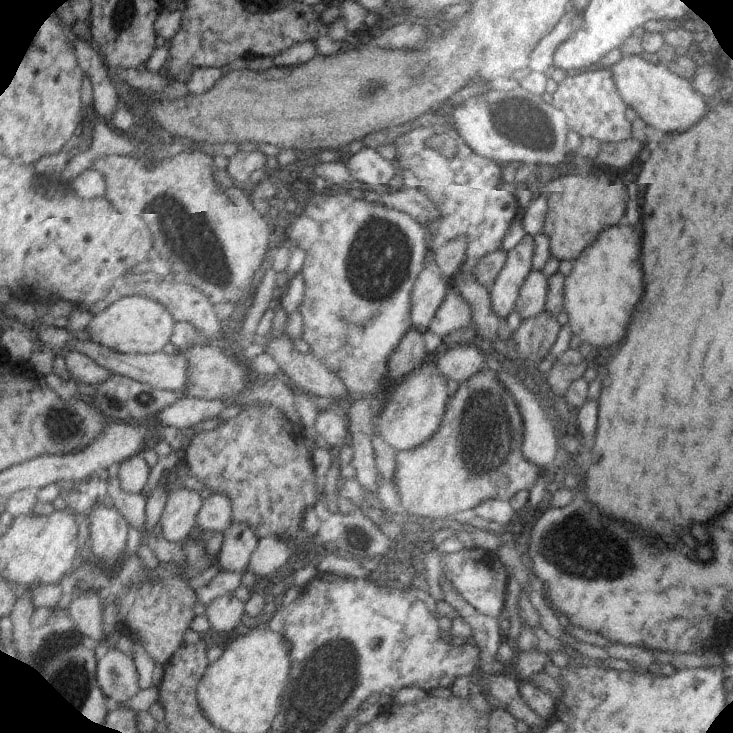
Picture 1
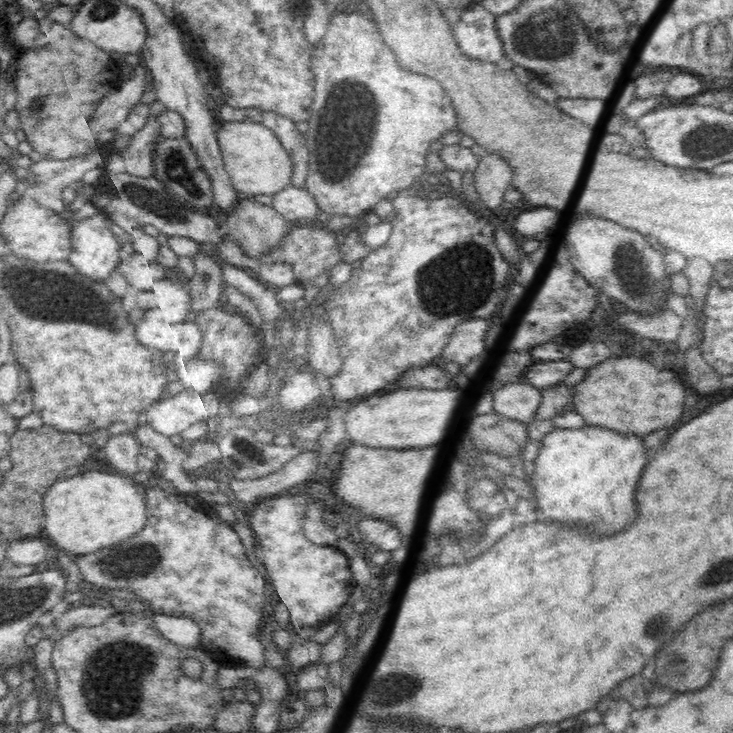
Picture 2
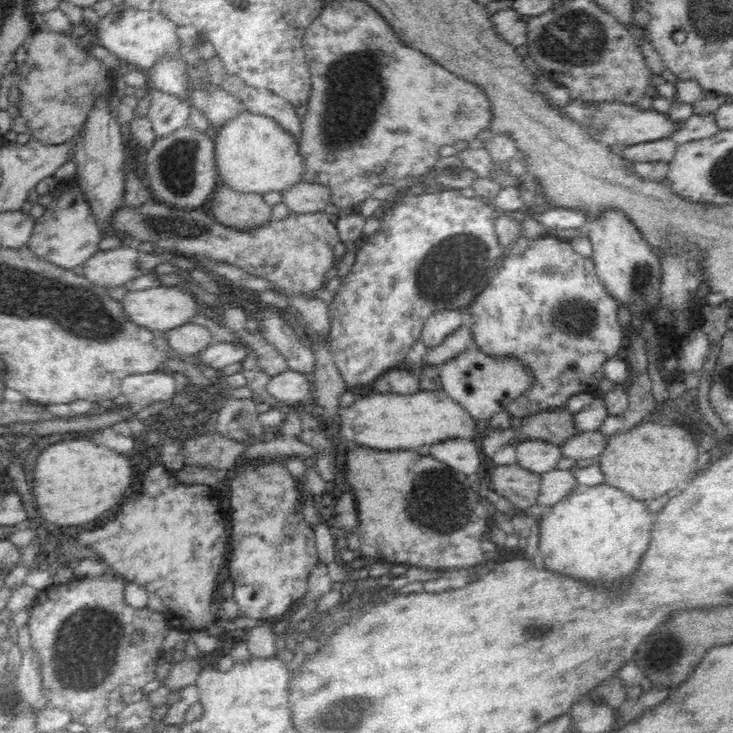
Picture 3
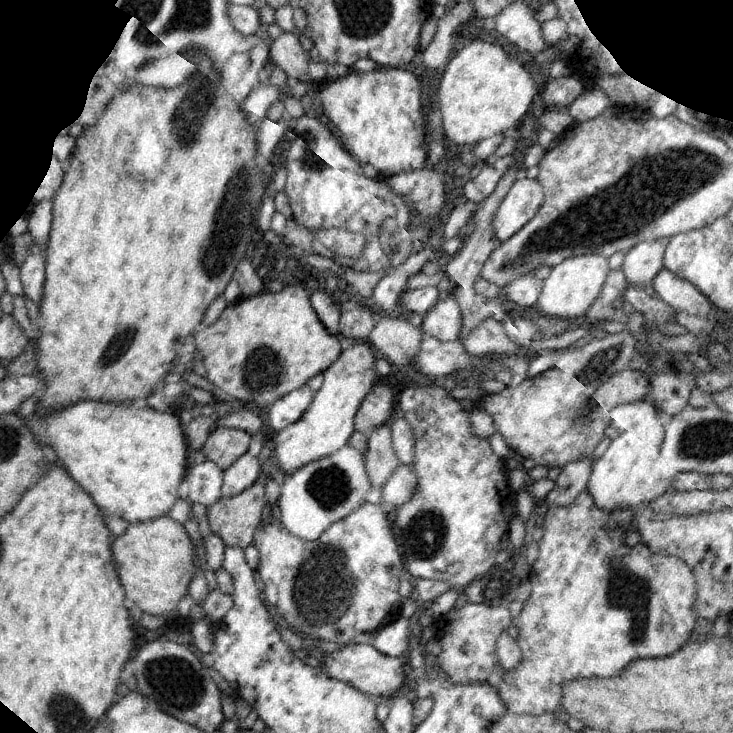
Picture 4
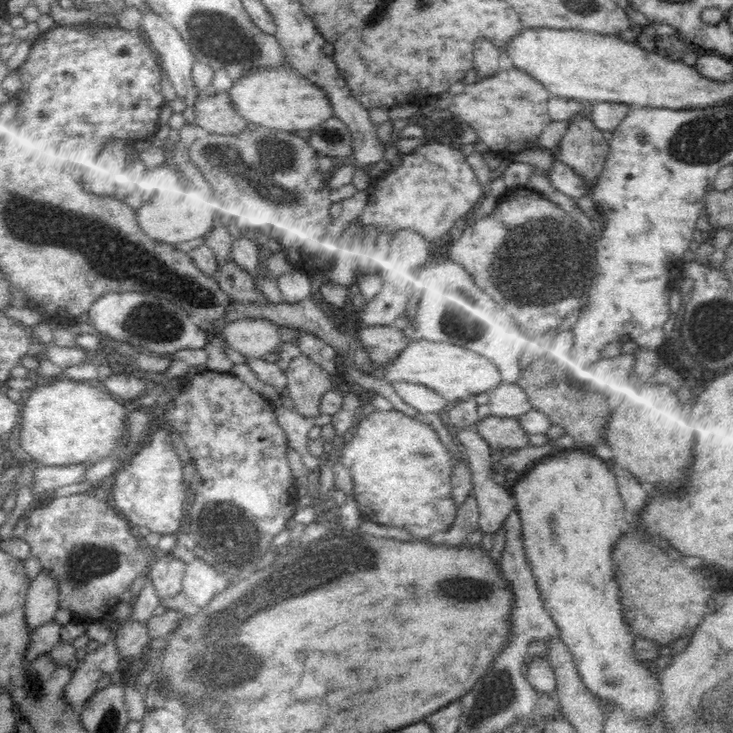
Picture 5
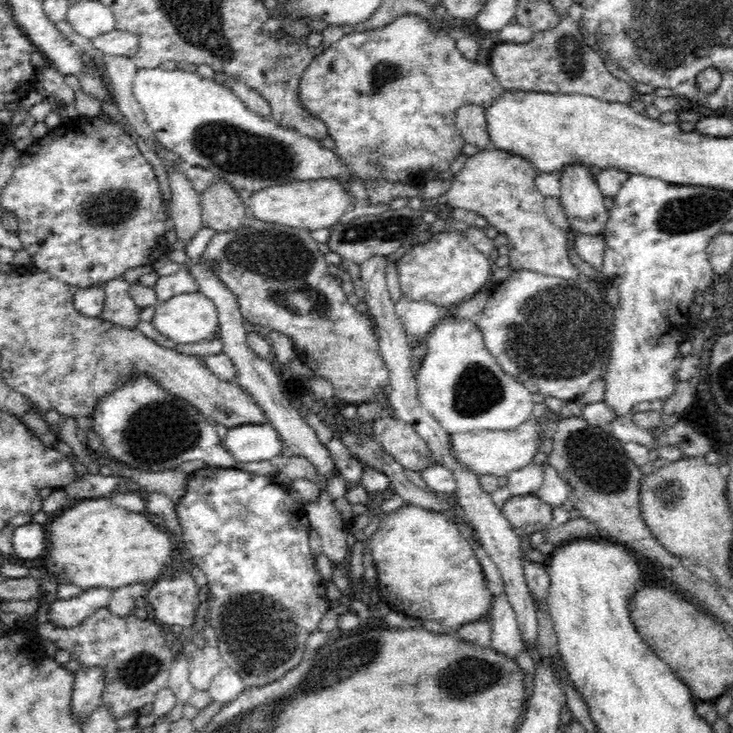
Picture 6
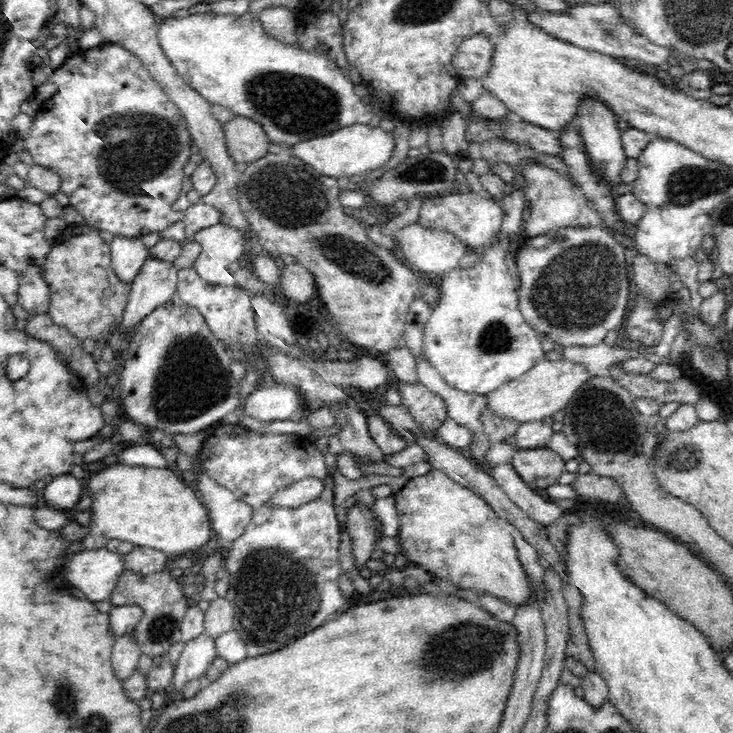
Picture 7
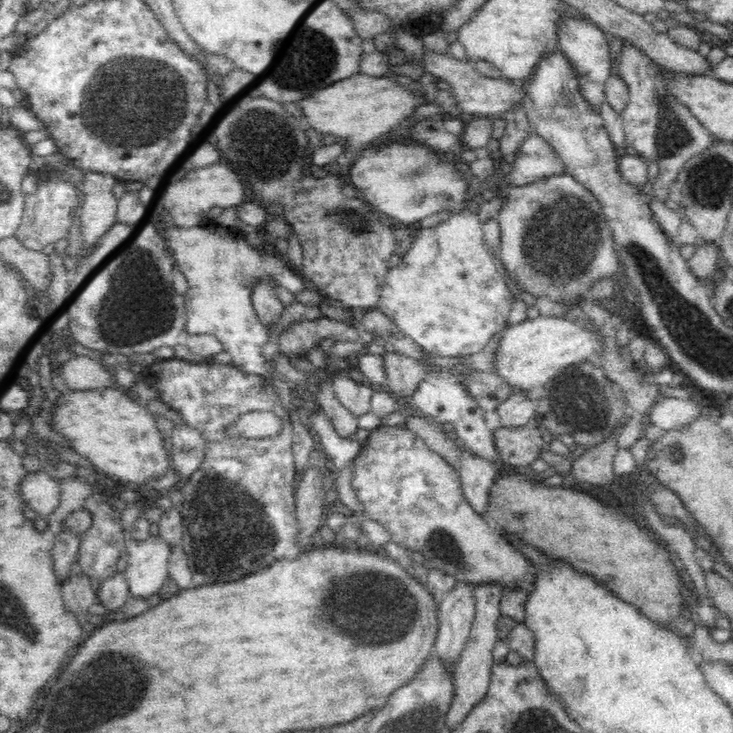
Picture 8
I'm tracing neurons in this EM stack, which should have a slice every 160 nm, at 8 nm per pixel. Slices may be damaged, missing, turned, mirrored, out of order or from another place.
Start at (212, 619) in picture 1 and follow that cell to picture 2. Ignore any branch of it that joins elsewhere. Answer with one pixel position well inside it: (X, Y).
(122, 453)

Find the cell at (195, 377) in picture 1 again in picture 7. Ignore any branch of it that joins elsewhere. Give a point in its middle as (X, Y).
(247, 142)

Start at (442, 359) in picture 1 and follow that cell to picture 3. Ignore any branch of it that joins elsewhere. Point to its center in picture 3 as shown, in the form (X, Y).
(464, 456)

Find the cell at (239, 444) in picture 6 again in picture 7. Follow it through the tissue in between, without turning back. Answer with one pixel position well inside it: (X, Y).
(268, 404)

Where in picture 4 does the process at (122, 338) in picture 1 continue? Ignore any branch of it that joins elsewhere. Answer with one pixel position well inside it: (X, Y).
(641, 465)

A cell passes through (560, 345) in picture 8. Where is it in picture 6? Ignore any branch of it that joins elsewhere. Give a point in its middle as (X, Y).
(485, 453)

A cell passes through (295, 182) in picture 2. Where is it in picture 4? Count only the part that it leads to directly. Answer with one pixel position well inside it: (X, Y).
(669, 502)

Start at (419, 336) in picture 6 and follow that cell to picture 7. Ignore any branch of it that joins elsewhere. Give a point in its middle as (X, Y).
(430, 252)

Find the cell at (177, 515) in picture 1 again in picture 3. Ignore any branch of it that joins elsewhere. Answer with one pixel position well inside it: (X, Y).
(160, 309)

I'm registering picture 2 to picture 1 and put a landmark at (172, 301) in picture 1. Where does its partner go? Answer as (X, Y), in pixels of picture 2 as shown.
(285, 171)

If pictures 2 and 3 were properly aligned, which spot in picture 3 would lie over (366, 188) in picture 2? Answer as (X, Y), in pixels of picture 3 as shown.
(362, 181)

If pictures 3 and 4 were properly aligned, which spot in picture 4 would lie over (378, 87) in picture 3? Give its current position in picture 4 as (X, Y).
(612, 593)

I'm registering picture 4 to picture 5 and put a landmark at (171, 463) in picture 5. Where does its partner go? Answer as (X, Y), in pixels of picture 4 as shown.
(382, 152)

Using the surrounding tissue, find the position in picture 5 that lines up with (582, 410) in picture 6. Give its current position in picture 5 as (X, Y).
(565, 333)

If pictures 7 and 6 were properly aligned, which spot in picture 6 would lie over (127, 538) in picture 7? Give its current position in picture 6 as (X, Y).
(105, 580)

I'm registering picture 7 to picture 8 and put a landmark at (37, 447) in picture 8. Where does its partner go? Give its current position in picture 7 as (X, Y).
(104, 530)

